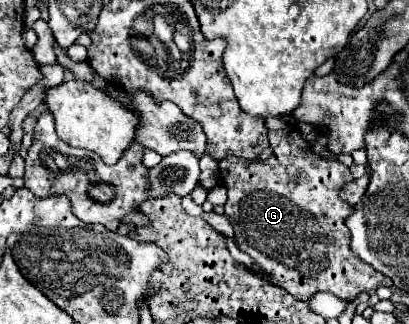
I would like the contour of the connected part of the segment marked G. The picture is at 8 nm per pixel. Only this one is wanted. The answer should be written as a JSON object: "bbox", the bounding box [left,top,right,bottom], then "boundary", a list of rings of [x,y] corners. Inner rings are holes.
{"bbox":[218,117,392,301],"boundary":[[[268,117],[268,119],[266,119],[266,127],[268,127],[268,139],[270,139],[270,147],[272,147],[272,155],[270,155],[266,161],[242,161],[242,159],[236,159],[236,157],[224,157],[224,159],[218,163],[220,179],[222,179],[222,183],[224,183],[226,189],[228,189],[228,201],[226,201],[226,205],[224,205],[224,215],[230,219],[230,223],[232,223],[232,227],[234,227],[234,233],[236,233],[236,241],[238,241],[240,251],[248,253],[248,255],[254,259],[254,263],[256,263],[262,271],[266,271],[266,275],[270,277],[270,281],[272,281],[274,285],[286,289],[288,293],[292,293],[294,297],[304,299],[304,301],[308,301],[308,297],[310,297],[312,293],[316,293],[316,291],[330,291],[330,293],[334,293],[334,295],[340,297],[340,299],[354,299],[354,297],[356,297],[358,293],[362,293],[362,291],[376,291],[378,287],[392,287],[392,279],[390,279],[390,277],[378,273],[372,265],[368,265],[368,263],[364,263],[362,259],[358,259],[358,257],[354,255],[354,251],[350,249],[350,229],[346,227],[344,221],[346,221],[346,217],[350,217],[356,209],[354,209],[354,205],[346,203],[346,201],[340,197],[344,185],[354,179],[352,173],[350,173],[350,169],[348,169],[346,165],[342,165],[340,161],[324,161],[324,159],[320,159],[318,155],[314,155],[314,153],[310,151],[310,145],[302,139],[300,131],[294,129],[294,125],[282,121],[280,117]],[[298,171],[304,171],[306,181],[300,181],[300,183],[296,181],[296,173],[298,173]]]}

